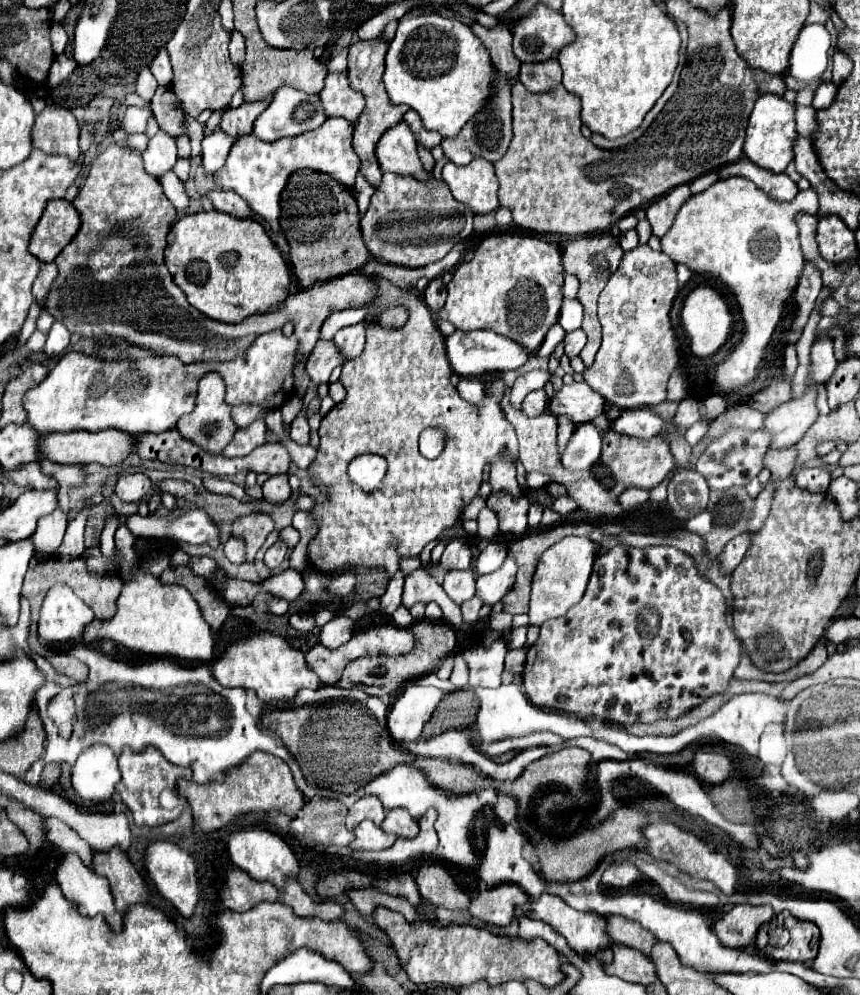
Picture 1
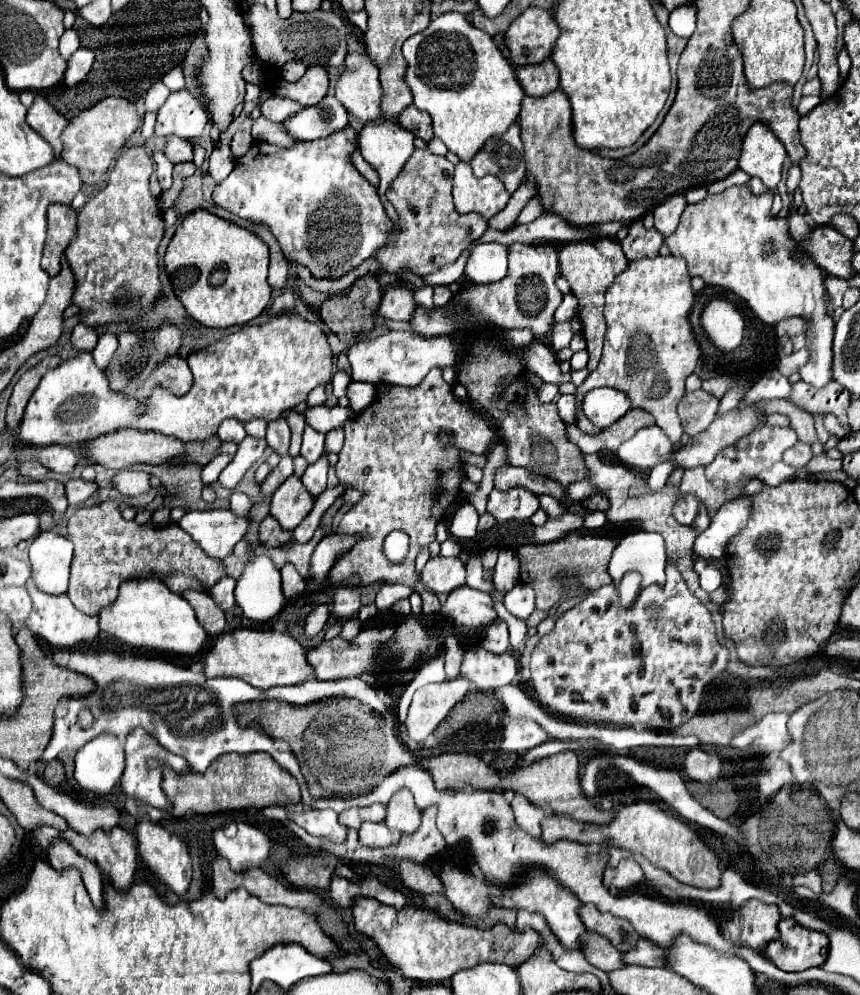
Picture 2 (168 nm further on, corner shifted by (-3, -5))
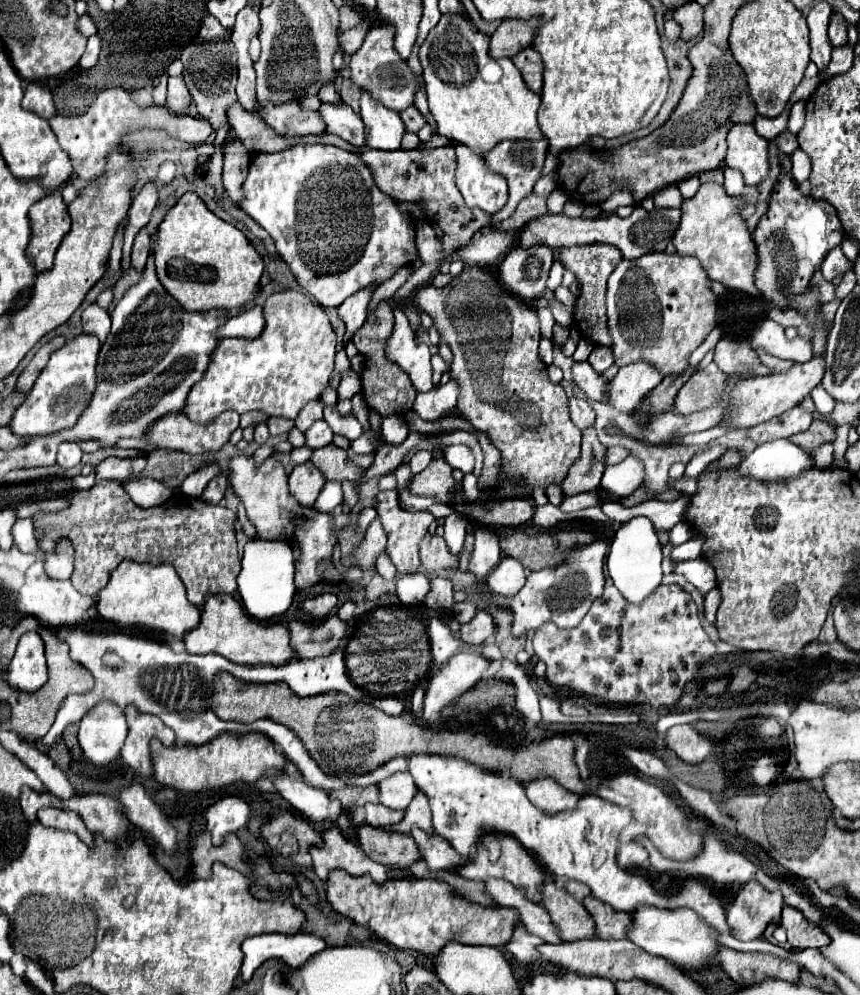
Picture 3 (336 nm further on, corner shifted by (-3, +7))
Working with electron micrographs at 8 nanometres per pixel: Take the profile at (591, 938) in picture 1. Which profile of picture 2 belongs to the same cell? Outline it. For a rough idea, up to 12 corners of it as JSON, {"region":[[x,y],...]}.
{"region":[[540,868],[492,898],[494,906],[538,912],[564,948],[586,932],[580,902]]}

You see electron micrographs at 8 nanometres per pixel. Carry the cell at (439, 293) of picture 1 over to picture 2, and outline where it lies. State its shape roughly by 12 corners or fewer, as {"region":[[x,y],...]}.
{"region":[[434,286],[434,306],[452,298],[448,286]]}

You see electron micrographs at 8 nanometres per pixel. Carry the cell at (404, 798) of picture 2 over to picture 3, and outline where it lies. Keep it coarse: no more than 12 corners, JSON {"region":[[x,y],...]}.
{"region":[[408,772],[382,780],[380,802],[406,810],[416,794]]}

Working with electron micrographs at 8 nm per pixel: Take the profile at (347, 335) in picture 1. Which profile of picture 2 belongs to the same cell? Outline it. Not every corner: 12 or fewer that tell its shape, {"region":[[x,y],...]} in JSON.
{"region":[[510,244],[500,282],[470,284],[442,308],[416,306],[420,336],[466,320],[526,328],[536,340],[562,304],[558,252]]}

